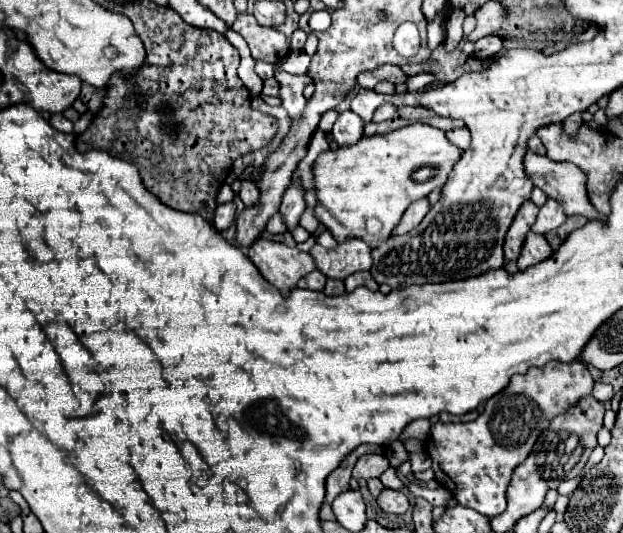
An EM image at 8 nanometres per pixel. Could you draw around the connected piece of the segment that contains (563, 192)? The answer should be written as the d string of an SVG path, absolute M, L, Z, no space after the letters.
M527 151L525 159L527 177L535 187L543 189L551 199L563 205L565 215L583 215L585 219L605 219L595 211L587 197L585 175L571 163L551 163L545 155Z

